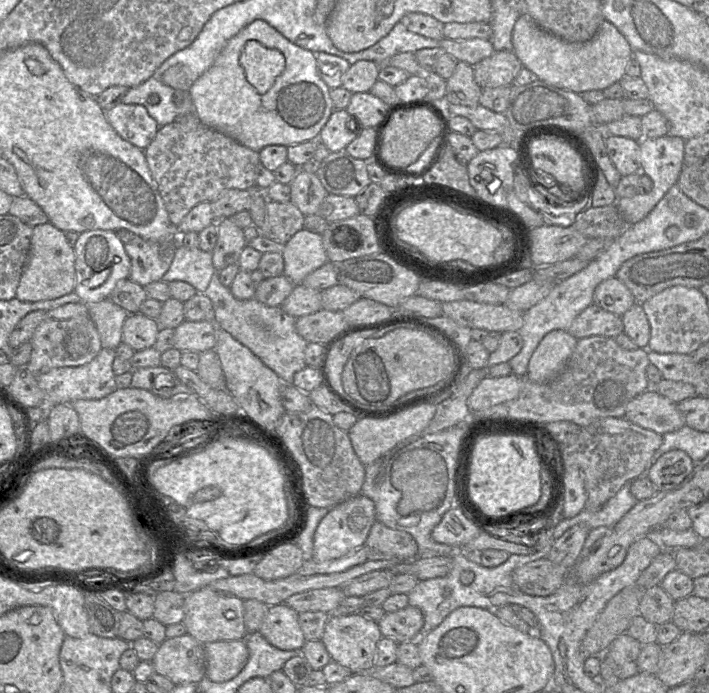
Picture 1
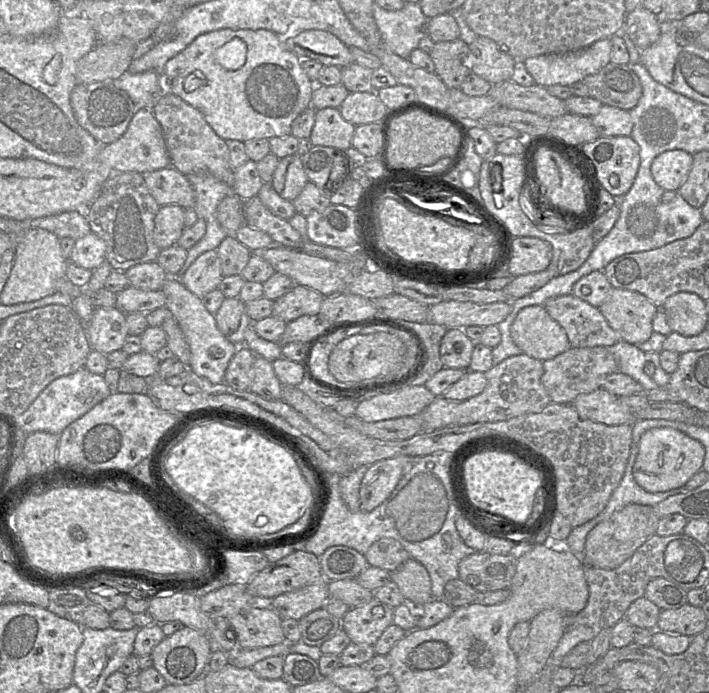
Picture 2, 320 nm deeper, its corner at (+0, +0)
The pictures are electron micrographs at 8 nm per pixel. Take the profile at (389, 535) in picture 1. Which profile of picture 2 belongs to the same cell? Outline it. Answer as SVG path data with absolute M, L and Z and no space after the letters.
M381 538L375 541L365 553L369 566L393 572L410 558L405 548L393 538Z

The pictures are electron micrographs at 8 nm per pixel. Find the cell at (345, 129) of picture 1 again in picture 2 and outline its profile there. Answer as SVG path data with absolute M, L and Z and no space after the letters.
M324 108L315 112L314 127L309 139L313 146L346 151L352 147L355 128L356 126L342 117L338 108Z

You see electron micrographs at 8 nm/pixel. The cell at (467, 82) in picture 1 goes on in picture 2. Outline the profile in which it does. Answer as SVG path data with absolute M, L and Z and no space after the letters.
M460 38L434 43L429 56L435 65L435 73L449 89L459 88L472 72L463 64L463 58L468 52L469 45Z

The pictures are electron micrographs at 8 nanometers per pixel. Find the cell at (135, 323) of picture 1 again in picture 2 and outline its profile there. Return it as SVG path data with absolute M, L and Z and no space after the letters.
M96 307L86 326L91 350L104 354L122 349L128 336L126 314L117 307Z

